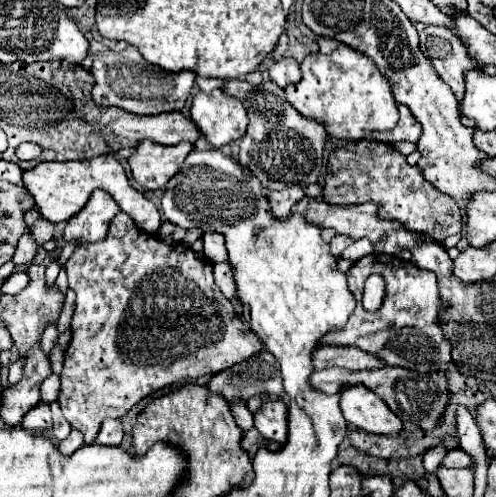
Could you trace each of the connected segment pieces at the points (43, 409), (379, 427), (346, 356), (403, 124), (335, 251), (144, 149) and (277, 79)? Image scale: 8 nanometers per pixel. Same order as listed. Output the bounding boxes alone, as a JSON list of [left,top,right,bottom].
[[21,402,51,434],[341,386,403,434],[313,346,383,372],[373,106,421,142],[329,236,353,258],[129,140,191,190],[269,58,301,88]]

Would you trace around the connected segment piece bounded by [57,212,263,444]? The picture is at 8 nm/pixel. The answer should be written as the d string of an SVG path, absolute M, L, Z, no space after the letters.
M119 212L109 226L109 236L103 242L95 242L95 244L87 244L87 246L79 246L73 256L67 260L65 264L67 276L69 276L69 288L77 294L77 306L73 312L73 320L71 320L71 344L65 350L65 360L63 360L63 372L61 372L61 394L59 394L59 406L63 410L63 416L67 418L67 422L71 424L73 430L79 430L85 438L85 444L93 444L95 436L101 428L101 422L105 418L123 418L125 412L129 412L137 402L141 402L143 398L147 398L149 394L165 388L165 386L173 386L173 384L183 384L183 382L193 382L201 376L211 376L211 374L219 374L247 358L251 358L253 354L257 354L259 350L263 350L263 342L259 342L259 338L255 338L255 332L245 328L241 322L241 316L235 312L233 304L221 294L221 290L217 288L217 284L213 282L213 264L197 258L193 254L191 248L183 246L183 244L165 244L161 240L157 240L153 234L145 234L141 230L137 230L137 226L133 224L133 220L125 214Z

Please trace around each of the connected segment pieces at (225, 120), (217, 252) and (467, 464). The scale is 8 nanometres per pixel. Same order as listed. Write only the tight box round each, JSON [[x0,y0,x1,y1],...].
[[191,88,247,148],[203,230,227,262],[443,448,475,468]]

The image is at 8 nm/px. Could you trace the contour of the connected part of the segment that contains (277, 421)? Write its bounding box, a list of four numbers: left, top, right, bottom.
[255,400,287,444]

